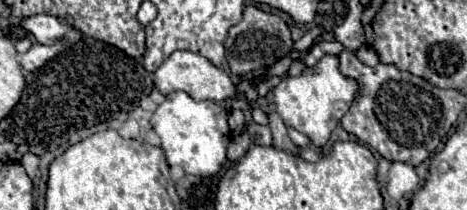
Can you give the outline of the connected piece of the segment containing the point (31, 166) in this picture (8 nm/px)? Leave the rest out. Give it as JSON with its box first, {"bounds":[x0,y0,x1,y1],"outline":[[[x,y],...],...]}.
{"bounds":[21,153,39,177],"outline":[[[27,153],[27,155],[23,155],[21,165],[25,167],[25,171],[27,171],[29,177],[35,177],[35,173],[37,173],[37,169],[39,169],[39,157],[33,155],[33,153]]]}

